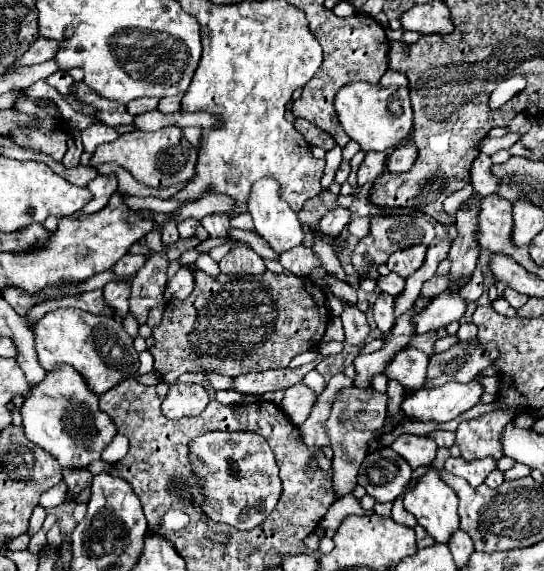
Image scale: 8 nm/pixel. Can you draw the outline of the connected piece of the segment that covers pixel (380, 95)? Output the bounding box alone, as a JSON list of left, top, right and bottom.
[335,82,413,152]

